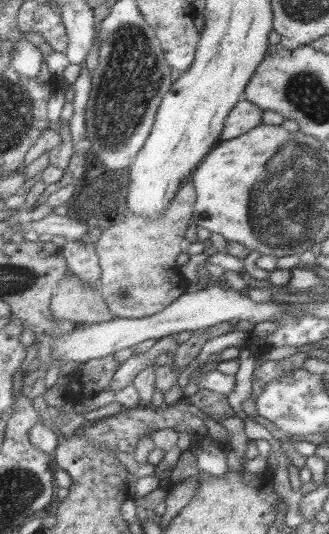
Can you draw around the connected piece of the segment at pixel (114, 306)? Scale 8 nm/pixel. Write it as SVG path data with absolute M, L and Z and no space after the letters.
M188 179L170 202L168 209L158 217L140 217L130 214L124 221L110 226L101 233L95 243L101 274L96 287L104 296L109 310L116 318L141 318L148 317L168 307L183 293L189 282L180 273L180 267L176 265L176 258L185 249L186 229L193 222L193 211L196 204L196 191L194 183Z

